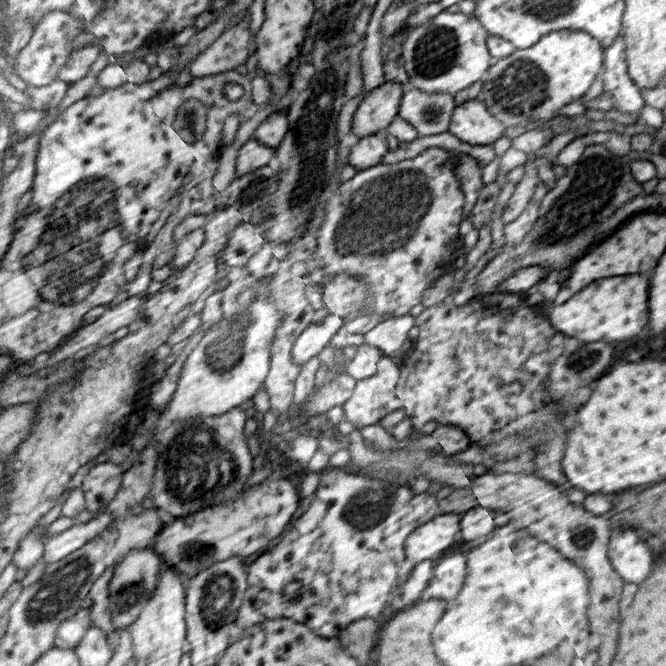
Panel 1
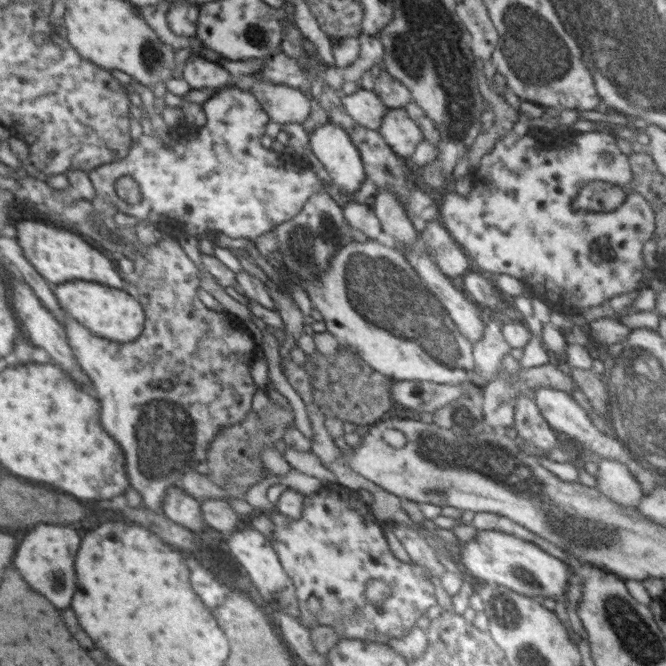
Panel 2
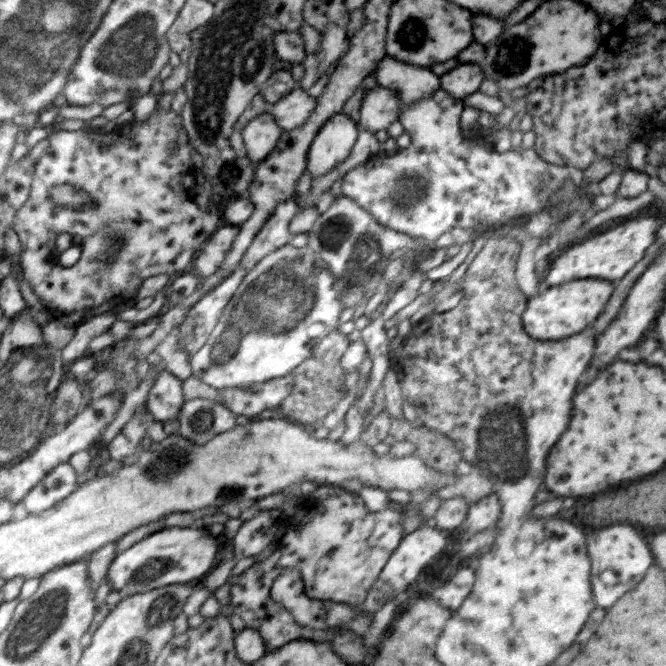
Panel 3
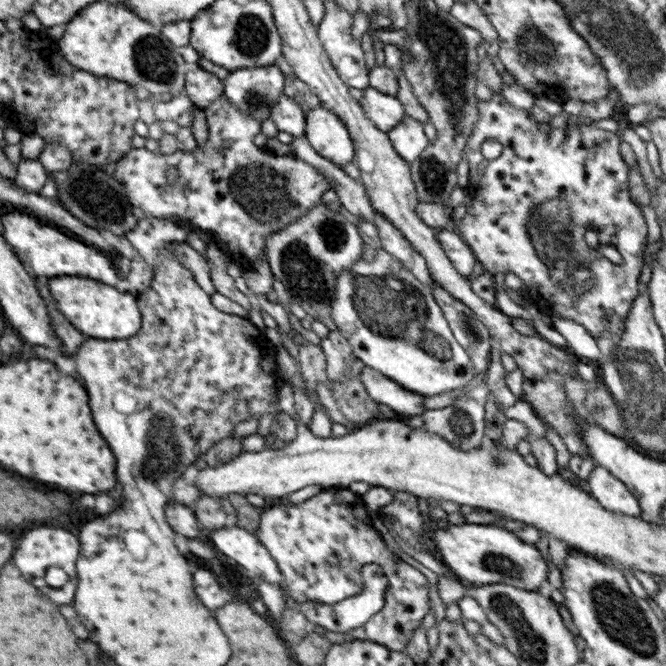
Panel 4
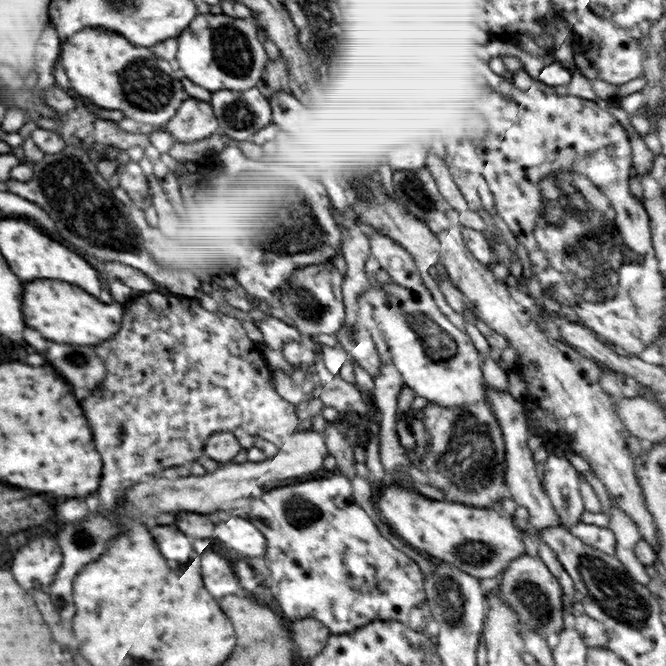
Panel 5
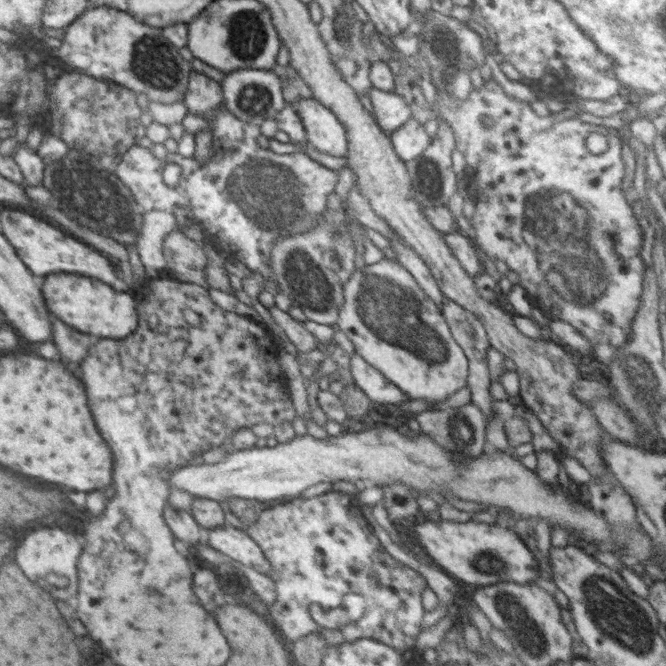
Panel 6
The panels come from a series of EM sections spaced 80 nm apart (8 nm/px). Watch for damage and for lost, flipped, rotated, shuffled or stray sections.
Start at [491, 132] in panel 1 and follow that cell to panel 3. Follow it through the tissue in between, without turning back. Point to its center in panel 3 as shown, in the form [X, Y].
[465, 78]

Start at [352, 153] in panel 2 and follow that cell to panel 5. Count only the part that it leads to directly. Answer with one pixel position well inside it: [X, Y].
[289, 114]

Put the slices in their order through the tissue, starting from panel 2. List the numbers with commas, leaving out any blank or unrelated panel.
2, 3, 4, 6, 5, 1

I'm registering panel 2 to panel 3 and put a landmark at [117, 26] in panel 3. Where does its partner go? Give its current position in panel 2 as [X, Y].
[548, 26]

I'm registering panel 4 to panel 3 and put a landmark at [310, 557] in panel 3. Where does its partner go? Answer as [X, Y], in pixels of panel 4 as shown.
[355, 557]

